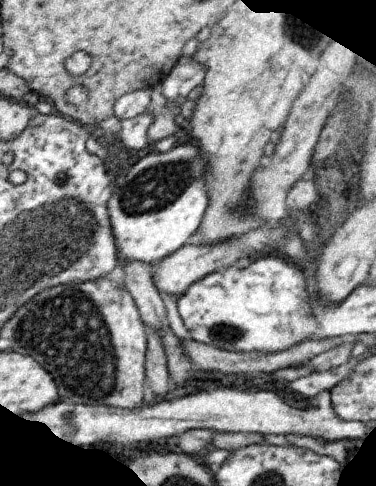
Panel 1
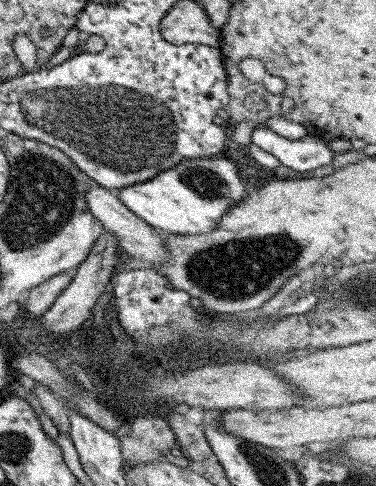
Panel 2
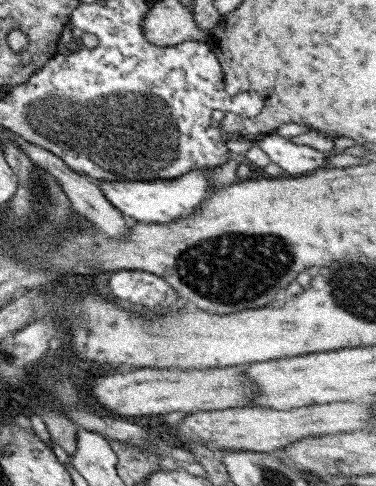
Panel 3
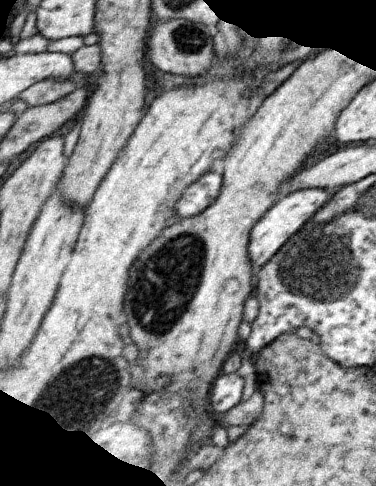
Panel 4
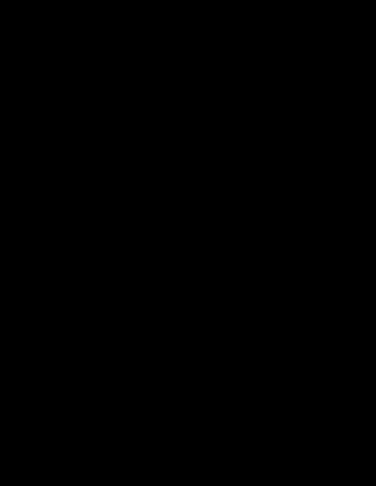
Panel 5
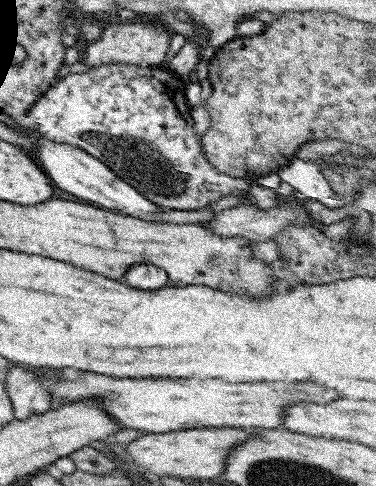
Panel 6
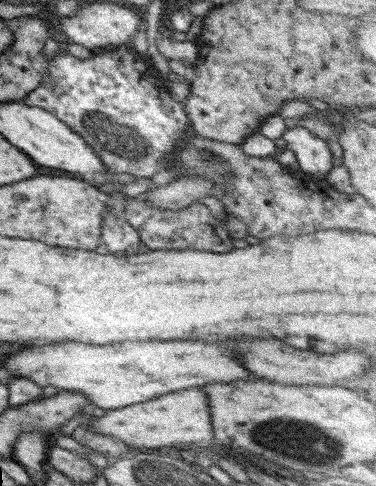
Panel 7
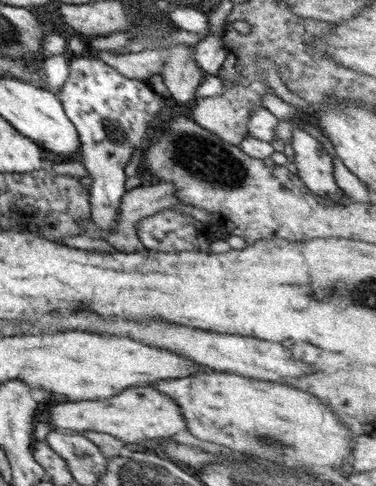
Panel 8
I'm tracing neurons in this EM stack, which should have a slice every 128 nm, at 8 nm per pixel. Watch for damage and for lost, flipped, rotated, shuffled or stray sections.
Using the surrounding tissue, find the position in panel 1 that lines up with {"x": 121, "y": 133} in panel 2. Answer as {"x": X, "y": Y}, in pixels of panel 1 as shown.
{"x": 59, "y": 243}

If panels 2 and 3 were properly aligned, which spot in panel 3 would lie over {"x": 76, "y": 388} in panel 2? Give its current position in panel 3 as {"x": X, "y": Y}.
{"x": 76, "y": 388}

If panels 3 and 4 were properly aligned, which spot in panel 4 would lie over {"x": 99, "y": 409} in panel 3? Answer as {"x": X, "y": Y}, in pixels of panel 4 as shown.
{"x": 104, "y": 101}

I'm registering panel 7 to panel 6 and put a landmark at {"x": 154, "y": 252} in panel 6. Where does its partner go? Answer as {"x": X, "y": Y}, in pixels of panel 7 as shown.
{"x": 137, "y": 221}

